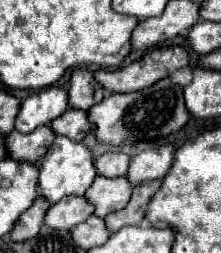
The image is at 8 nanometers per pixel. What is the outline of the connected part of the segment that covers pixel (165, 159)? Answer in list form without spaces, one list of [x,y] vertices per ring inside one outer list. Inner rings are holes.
[[[162,145],[156,149],[142,151],[130,159],[126,179],[130,179],[132,187],[142,185],[142,183],[150,183],[154,179],[162,179],[172,165],[172,157],[174,157],[172,145]]]

